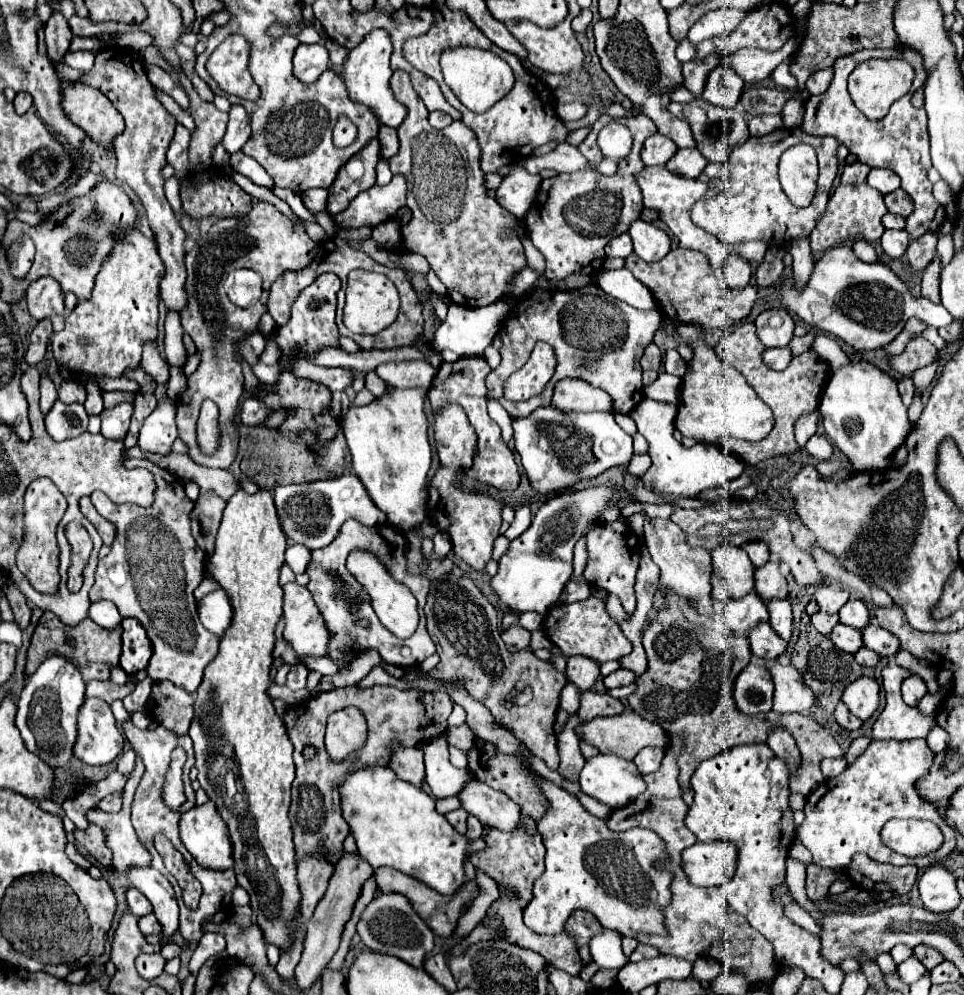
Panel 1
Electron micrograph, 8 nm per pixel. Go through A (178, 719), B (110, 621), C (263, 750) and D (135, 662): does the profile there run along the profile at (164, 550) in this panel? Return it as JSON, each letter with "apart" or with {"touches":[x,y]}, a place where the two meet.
{"A":{"touches":[176,685]},"B":{"touches":[114,603]},"C":{"touches":[206,666]},"D":{"touches":[148,637]}}

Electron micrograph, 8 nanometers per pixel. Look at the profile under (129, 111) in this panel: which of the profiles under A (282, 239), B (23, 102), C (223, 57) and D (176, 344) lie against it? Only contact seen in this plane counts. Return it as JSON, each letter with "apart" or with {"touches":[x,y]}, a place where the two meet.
{"A":{"touches":[185,283]},"B":"apart","C":"apart","D":{"touches":[174,312]}}

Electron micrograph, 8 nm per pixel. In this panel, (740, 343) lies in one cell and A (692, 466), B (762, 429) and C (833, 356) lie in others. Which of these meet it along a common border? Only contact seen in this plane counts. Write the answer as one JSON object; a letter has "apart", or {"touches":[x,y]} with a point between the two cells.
{"A":{"touches":[731,453]},"B":{"touches":[756,395]},"C":{"touches":[821,358]}}

